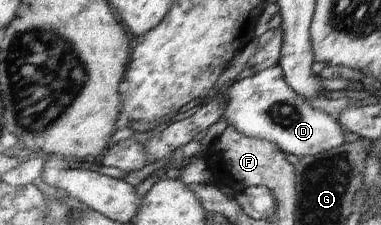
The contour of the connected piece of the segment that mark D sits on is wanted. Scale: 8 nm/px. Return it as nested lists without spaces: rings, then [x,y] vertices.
[[[281,64],[239,82],[232,82],[228,88],[229,106],[224,117],[229,126],[239,128],[245,136],[269,140],[286,153],[295,154],[299,159],[317,156],[319,153],[354,142],[360,137],[356,134],[347,136],[336,116],[314,108],[289,84]]]

